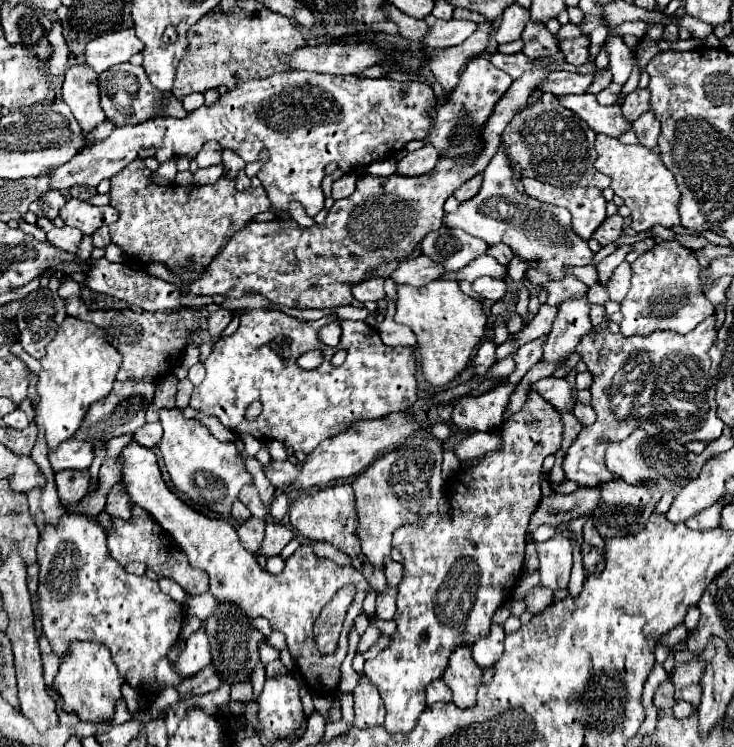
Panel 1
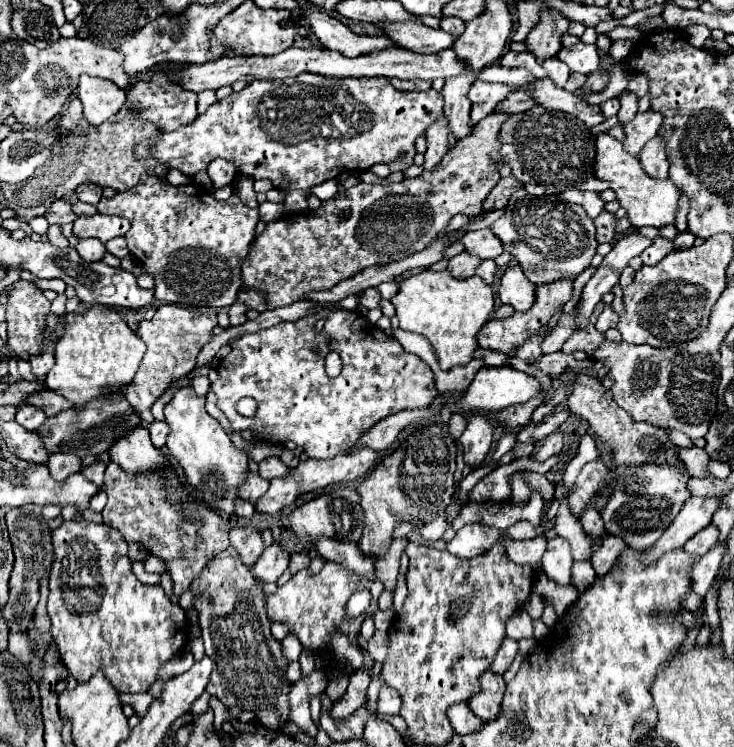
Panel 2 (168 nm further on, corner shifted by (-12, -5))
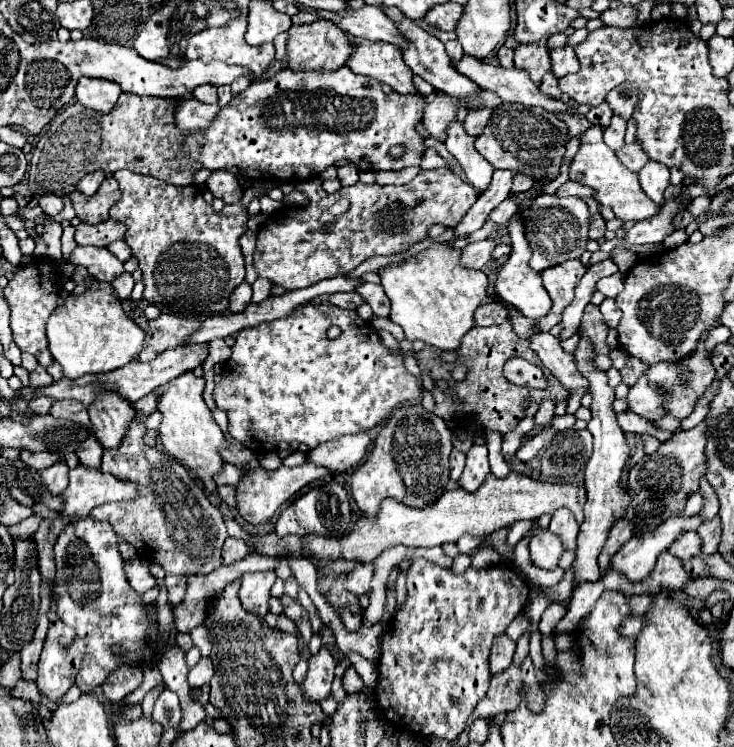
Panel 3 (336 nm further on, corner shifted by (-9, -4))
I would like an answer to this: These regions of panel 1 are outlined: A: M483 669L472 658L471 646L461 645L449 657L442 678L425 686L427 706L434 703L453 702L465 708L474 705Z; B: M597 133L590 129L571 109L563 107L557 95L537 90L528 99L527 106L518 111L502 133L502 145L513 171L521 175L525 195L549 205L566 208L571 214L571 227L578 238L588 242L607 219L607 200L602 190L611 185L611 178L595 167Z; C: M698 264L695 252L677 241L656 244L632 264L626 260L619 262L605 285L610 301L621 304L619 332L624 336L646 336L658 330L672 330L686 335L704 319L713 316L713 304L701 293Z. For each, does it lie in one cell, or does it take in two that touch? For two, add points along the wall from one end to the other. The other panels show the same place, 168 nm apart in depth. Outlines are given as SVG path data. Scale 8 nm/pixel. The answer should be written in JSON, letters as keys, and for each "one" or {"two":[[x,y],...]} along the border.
{"A":{"two":[[442,678],[443,683],[451,693],[452,701]]},"B":{"two":[[521,178],[532,177],[558,187],[591,185],[601,190]]},"C":{"two":[[631,264],[630,284],[626,297],[621,304]]}}

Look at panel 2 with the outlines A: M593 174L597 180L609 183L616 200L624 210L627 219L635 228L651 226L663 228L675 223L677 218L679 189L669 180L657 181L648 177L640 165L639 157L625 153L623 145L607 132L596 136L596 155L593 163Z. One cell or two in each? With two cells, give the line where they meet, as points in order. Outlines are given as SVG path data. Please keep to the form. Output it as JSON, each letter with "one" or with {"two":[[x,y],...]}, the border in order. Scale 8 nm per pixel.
{"A":"one"}

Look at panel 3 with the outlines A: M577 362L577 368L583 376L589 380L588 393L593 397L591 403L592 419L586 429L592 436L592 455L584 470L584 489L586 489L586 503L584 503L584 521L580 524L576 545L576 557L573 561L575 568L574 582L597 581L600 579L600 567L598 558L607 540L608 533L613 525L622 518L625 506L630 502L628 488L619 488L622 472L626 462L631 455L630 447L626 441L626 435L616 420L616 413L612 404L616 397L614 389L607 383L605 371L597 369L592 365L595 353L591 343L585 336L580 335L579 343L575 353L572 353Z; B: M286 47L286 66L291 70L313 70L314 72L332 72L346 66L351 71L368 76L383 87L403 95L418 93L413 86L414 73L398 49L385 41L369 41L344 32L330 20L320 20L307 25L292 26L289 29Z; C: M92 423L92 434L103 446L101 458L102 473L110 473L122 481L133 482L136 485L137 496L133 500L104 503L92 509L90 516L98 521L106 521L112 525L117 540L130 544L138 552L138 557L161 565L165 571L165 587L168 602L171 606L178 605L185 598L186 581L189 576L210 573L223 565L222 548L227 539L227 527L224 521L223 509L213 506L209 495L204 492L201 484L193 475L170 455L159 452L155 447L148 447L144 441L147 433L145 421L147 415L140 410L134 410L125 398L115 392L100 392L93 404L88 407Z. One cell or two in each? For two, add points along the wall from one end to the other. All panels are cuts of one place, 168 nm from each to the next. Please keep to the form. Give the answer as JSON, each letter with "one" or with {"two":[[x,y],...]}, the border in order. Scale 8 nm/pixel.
{"A":"one","B":{"two":[[344,32],[344,36],[351,46],[351,52],[343,63],[344,65]]},"C":{"two":[[136,410],[135,416],[130,422],[120,445],[112,450],[104,450]]}}

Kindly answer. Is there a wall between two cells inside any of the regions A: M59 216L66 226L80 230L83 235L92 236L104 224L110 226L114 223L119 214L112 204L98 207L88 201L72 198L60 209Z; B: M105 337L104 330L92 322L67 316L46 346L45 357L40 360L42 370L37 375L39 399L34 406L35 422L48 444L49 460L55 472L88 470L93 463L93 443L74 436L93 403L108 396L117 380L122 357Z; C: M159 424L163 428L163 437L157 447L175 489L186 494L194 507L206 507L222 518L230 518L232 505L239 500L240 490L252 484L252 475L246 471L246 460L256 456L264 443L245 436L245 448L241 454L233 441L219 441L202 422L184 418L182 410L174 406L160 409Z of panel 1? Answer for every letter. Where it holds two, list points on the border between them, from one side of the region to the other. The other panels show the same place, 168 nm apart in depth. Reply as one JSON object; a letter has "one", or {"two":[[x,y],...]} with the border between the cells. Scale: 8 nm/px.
{"A":"one","B":{"two":[[73,437],[68,437],[49,452]]},"C":"one"}

